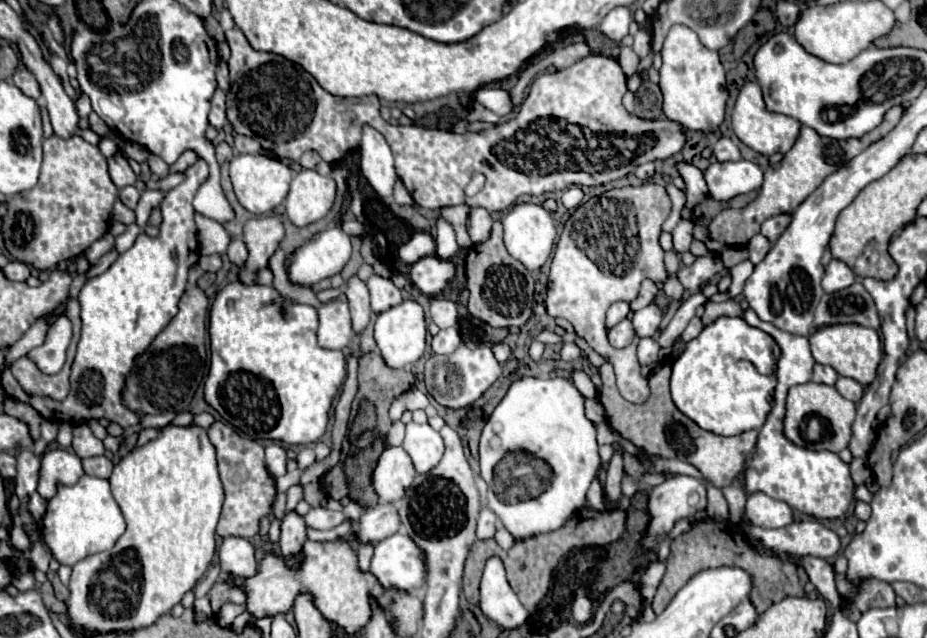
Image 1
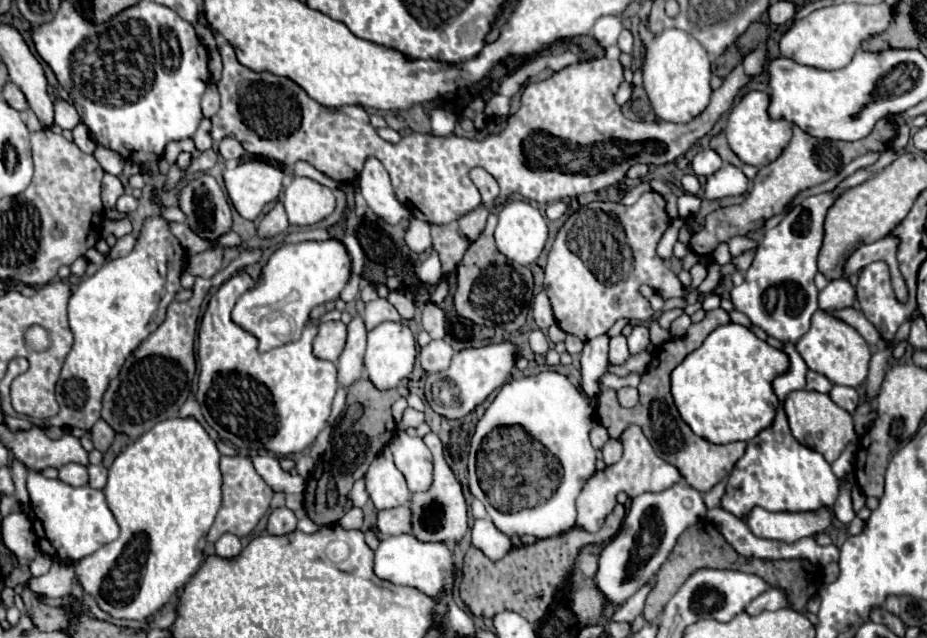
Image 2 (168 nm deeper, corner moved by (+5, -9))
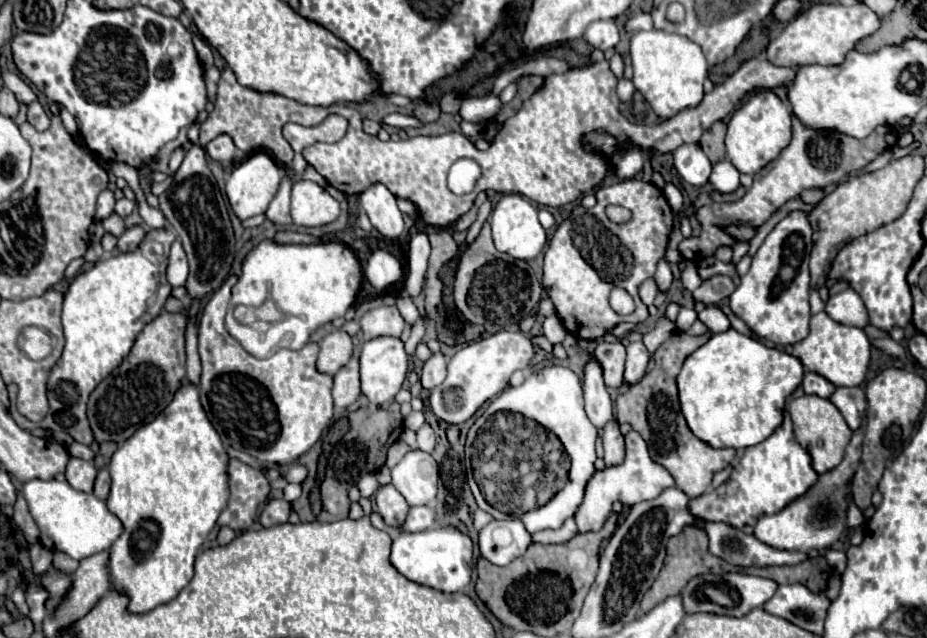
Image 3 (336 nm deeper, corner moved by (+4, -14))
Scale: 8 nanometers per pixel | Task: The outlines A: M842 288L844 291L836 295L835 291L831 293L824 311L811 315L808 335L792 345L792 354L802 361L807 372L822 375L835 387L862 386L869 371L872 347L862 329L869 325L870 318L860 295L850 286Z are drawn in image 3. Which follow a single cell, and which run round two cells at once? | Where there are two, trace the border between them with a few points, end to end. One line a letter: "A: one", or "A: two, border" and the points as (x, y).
A: two, border (825, 310), (836, 321), (861, 329)

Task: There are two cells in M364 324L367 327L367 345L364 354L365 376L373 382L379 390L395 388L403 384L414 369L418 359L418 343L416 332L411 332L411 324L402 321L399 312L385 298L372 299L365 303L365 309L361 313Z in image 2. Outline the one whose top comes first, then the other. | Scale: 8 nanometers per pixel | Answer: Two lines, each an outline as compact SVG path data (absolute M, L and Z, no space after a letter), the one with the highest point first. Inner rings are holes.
M385 298L372 299L371 302L365 303L365 309L361 313L364 324L368 330L376 328L378 324L386 321L402 321L399 312Z
M386 321L378 324L376 328L368 330L367 345L364 354L364 371L365 376L373 382L379 390L395 388L403 384L414 369L418 359L418 343L416 342L416 332L411 332L411 324L400 321Z

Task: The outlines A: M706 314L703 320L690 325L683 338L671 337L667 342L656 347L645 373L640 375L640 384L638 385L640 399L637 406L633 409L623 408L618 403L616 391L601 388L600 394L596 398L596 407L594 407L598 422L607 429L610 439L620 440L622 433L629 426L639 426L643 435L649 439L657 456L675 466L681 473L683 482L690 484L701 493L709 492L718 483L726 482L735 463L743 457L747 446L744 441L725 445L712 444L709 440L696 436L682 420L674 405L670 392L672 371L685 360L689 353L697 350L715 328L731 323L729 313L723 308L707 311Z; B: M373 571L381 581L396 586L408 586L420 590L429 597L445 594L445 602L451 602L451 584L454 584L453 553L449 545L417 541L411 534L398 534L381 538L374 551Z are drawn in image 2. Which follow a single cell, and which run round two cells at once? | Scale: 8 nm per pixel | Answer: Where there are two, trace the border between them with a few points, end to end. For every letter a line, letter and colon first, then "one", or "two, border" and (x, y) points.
A: one
B: one

